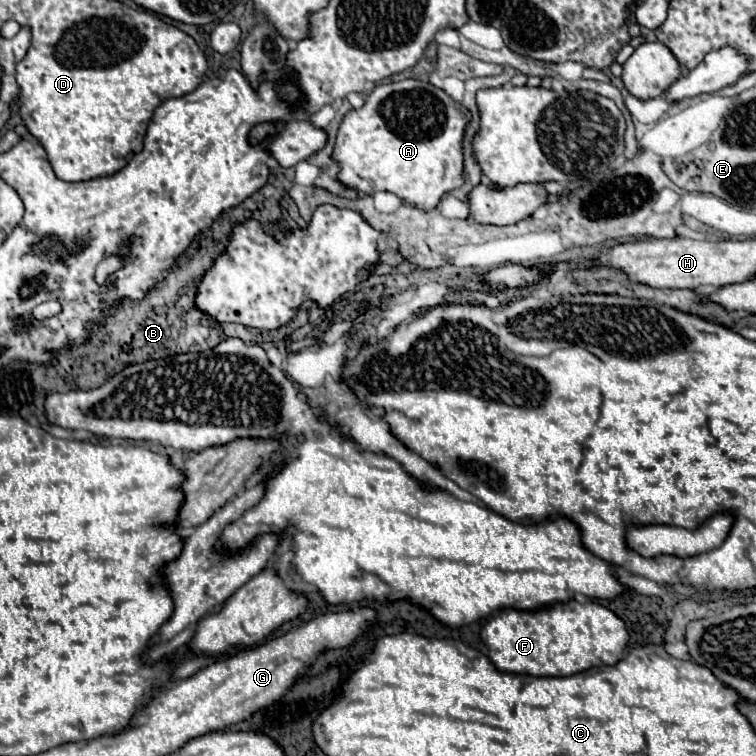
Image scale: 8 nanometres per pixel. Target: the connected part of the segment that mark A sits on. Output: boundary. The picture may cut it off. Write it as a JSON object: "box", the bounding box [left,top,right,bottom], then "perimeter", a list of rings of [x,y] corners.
{"box":[333,80,471,210],"perimeter":[[[423,80],[379,84],[359,110],[345,114],[333,158],[339,160],[339,180],[363,194],[381,190],[397,194],[405,204],[433,210],[443,194],[463,186],[463,136],[471,112]]]}

